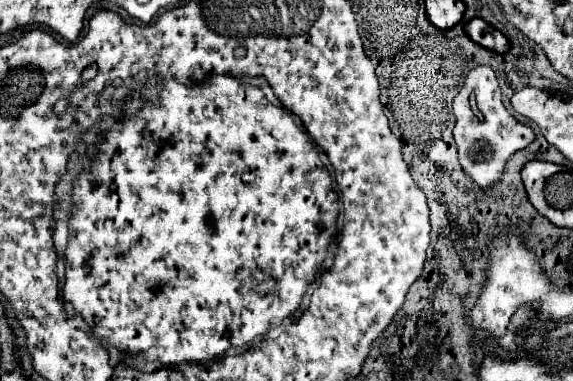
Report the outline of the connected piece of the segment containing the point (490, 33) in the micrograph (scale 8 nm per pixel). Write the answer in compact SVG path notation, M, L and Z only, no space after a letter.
M479 17L465 23L463 29L471 41L475 41L477 45L481 45L485 49L491 49L495 53L507 53L509 51L509 41L505 39L505 35Z

